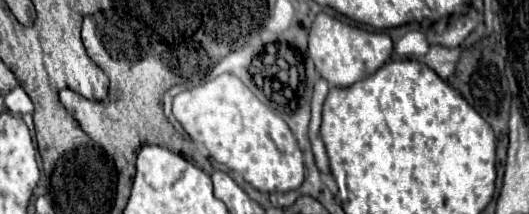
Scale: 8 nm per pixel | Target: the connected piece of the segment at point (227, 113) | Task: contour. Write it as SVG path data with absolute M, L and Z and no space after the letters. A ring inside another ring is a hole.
M222 73L216 79L202 83L194 89L188 89L174 97L174 117L180 121L184 131L190 135L194 143L198 143L214 161L226 165L230 171L242 173L242 177L258 191L264 193L286 193L294 191L304 181L304 163L302 151L286 125L274 111L270 111L238 77L230 73Z

